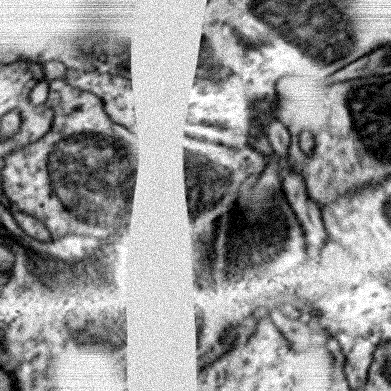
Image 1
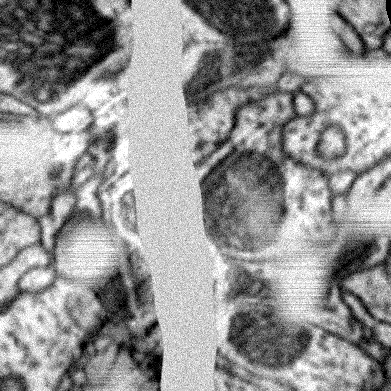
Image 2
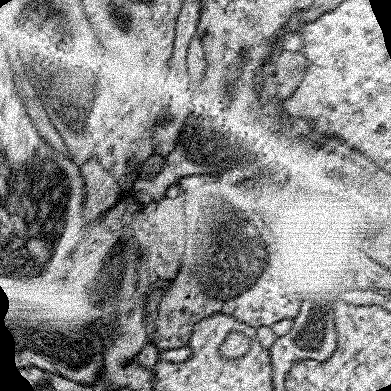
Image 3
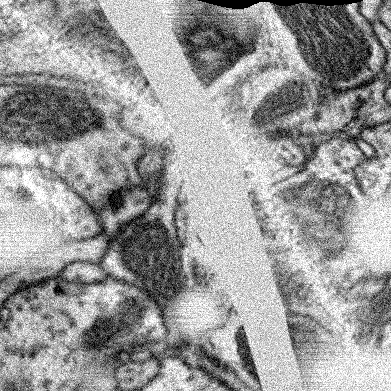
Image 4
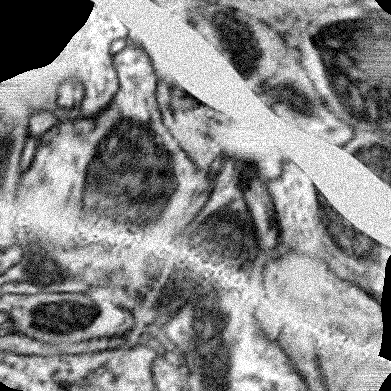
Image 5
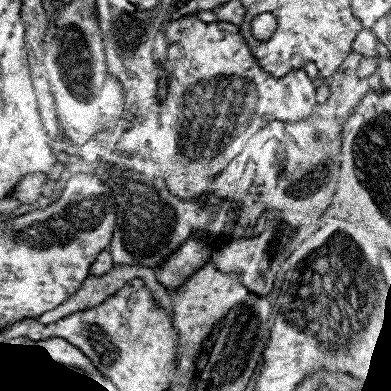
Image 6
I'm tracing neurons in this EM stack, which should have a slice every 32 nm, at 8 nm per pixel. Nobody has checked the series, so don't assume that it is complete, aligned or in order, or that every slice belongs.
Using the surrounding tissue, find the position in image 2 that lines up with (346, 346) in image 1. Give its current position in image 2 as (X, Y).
(53, 379)

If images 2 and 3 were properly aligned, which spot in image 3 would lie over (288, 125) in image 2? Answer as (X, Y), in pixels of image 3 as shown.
(194, 330)

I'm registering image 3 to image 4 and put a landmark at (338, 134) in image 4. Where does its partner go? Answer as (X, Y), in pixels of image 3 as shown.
(150, 334)

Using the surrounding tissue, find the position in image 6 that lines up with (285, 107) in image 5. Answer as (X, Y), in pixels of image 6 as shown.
(271, 237)

